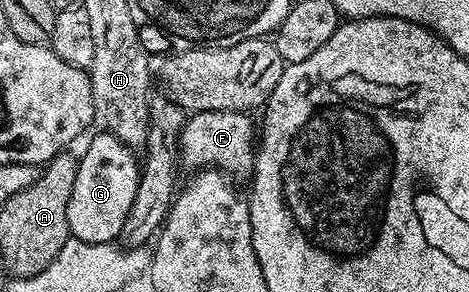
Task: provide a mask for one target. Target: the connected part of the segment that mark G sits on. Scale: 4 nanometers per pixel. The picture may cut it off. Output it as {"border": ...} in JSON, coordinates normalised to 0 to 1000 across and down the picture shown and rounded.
{"border":[[[215,449],[209,469],[192,476],[181,527],[171,527],[164,555],[160,640],[151,640],[151,682],[143,695],[143,764],[154,822],[230,839],[256,815],[301,610],[296,538],[292,551],[284,524],[290,521],[277,500],[230,449]]]}

